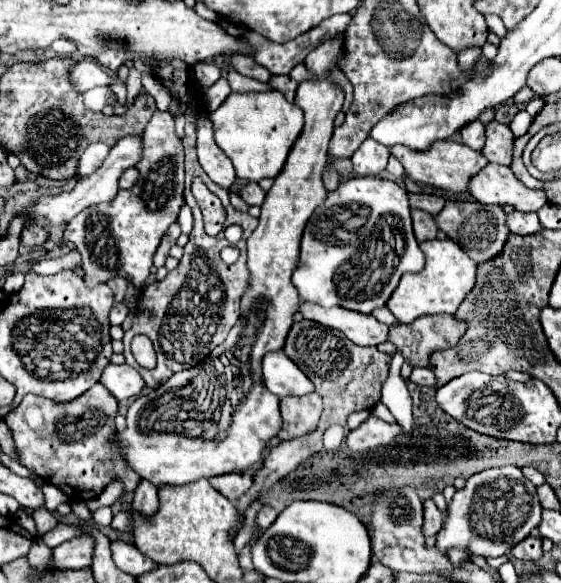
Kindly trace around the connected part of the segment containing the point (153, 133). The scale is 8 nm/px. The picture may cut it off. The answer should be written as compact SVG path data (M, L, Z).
M157 110L143 132L143 160L135 166L139 180L129 190L119 190L111 204L97 204L77 214L65 230L65 238L79 250L83 258L87 286L103 284L113 276L129 276L139 288L153 266L153 254L167 228L177 220L185 204L185 172L183 144L175 136L173 116Z

